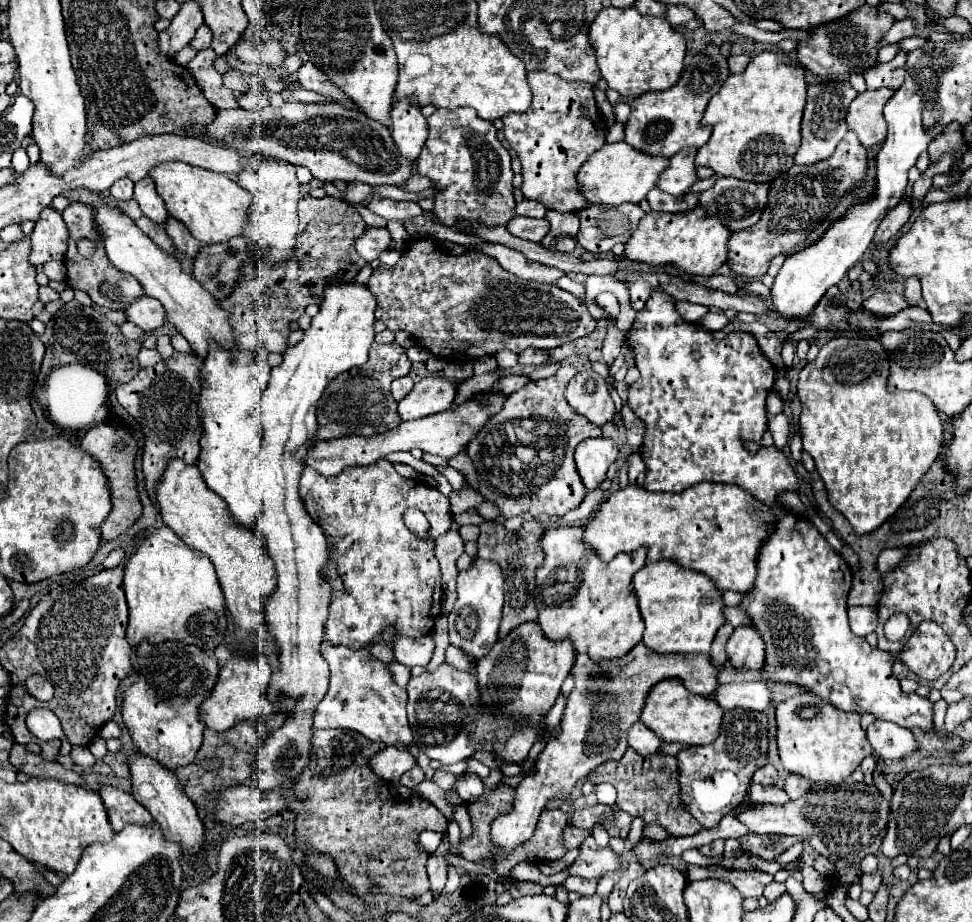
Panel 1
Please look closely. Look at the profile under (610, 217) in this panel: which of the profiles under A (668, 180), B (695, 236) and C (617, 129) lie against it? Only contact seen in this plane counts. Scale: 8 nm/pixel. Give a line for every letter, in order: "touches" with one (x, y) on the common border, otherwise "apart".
A: apart
B: touches (636, 228)
C: apart

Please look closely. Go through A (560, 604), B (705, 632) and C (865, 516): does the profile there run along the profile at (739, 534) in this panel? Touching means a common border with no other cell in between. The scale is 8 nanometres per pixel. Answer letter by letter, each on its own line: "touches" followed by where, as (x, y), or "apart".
A: touches (615, 555)
B: touches (688, 569)
C: apart

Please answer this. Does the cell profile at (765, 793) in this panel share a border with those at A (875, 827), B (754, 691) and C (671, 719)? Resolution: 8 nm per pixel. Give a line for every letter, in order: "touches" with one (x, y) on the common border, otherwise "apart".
A: touches (769, 802)
B: apart
C: apart

